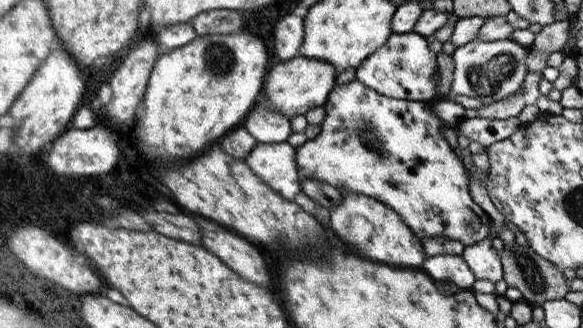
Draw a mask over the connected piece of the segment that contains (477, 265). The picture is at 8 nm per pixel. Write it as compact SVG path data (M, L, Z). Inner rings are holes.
M489 238L464 247L462 258L477 279L493 281L494 284L504 280L500 256Z

